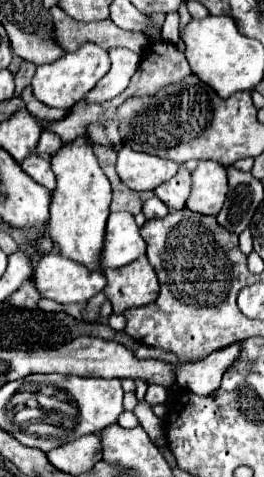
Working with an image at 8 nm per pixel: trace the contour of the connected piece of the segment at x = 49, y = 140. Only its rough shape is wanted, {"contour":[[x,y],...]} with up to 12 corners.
{"contour":[[41,134],[35,152],[53,156],[63,146],[57,134]]}

